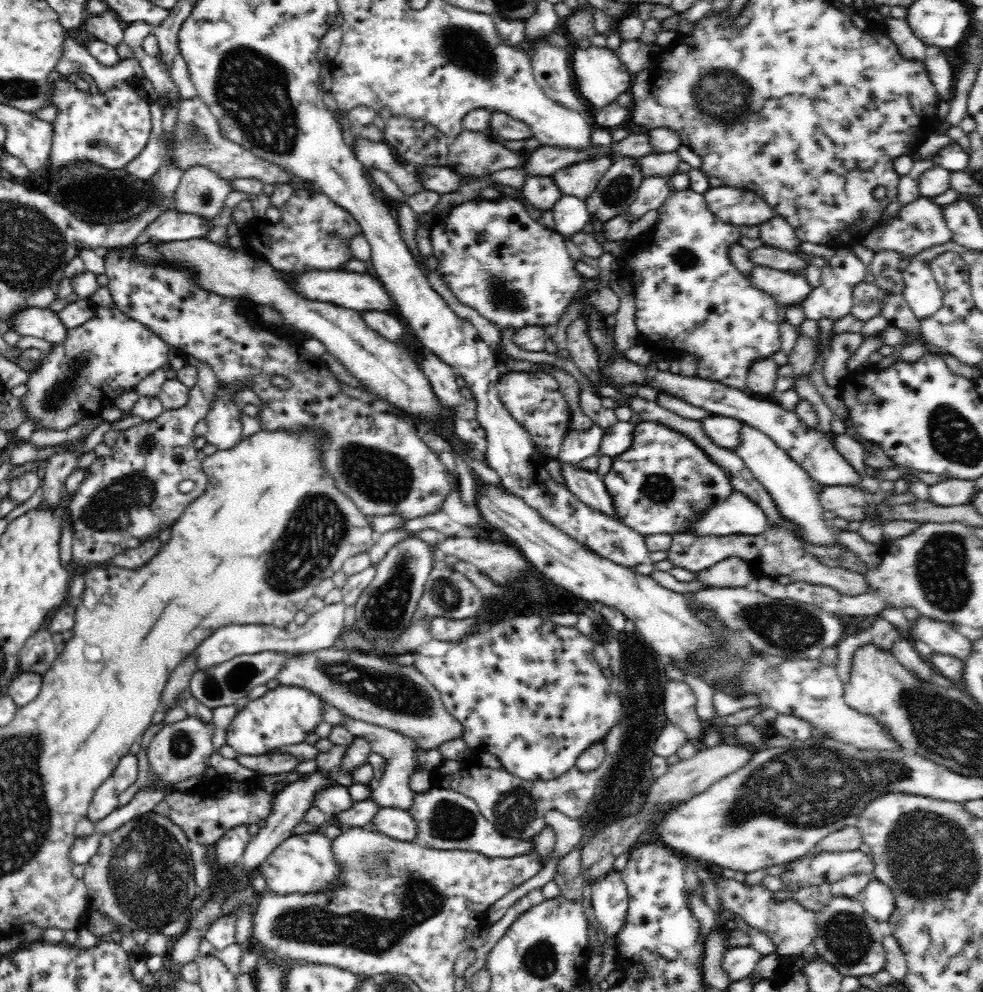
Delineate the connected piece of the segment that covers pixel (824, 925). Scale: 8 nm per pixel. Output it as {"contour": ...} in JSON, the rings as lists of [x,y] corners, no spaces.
{"contour":[[[833,897],[825,907],[814,913],[818,923],[818,934],[812,940],[811,949],[816,951],[822,960],[834,965],[842,976],[873,976],[885,969],[886,951],[882,940],[884,940],[886,926],[870,916],[860,901],[848,897]]]}

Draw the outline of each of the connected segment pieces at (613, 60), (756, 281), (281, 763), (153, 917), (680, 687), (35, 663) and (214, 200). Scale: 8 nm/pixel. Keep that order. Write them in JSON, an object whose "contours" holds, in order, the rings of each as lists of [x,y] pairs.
{"contours":[[[[595,41],[588,47],[577,47],[572,56],[572,70],[575,84],[579,94],[586,100],[592,109],[603,107],[611,102],[622,92],[628,92],[633,79],[632,72],[618,59],[614,51],[604,46],[601,41]]],[[[762,266],[752,268],[747,278],[752,286],[772,296],[780,306],[785,308],[802,304],[810,296],[810,292],[815,290],[806,277],[792,276],[788,271],[783,272]]],[[[267,754],[261,756],[238,755],[236,762],[260,775],[280,775],[294,771],[302,760],[290,754]]],[[[155,811],[140,814],[118,830],[106,833],[99,840],[96,854],[84,866],[82,880],[87,887],[89,910],[105,914],[131,930],[144,930],[150,935],[164,933],[173,939],[177,938],[188,928],[190,919],[198,910],[198,906],[194,906],[192,902],[203,893],[195,882],[188,841],[187,834],[180,826]]],[[[668,679],[668,684],[666,684],[664,689],[663,703],[669,722],[678,725],[686,733],[688,740],[696,741],[700,734],[706,732],[707,724],[696,715],[696,697],[686,681]]],[[[45,630],[36,631],[20,649],[20,672],[34,672],[43,675],[54,664],[59,653],[52,640],[52,633]]],[[[204,165],[188,167],[180,178],[173,208],[211,219],[220,213],[232,188],[229,180]]]]}

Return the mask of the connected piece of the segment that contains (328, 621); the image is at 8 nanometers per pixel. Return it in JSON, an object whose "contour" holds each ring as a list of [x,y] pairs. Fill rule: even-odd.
{"contour":[[[342,602],[325,605],[321,611],[310,615],[305,624],[292,626],[291,628],[278,628],[272,625],[226,625],[218,628],[208,638],[204,638],[202,644],[198,644],[191,653],[196,657],[198,669],[226,662],[241,654],[258,654],[258,652],[287,652],[287,654],[301,654],[318,649],[334,646],[340,628],[344,626],[344,614],[346,605]]]}

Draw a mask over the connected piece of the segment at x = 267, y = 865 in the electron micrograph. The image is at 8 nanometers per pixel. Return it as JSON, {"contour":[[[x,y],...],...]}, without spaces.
{"contour":[[[316,832],[290,835],[270,853],[258,869],[266,878],[266,892],[276,895],[326,893],[341,874],[340,865],[332,853],[332,839]]]}

